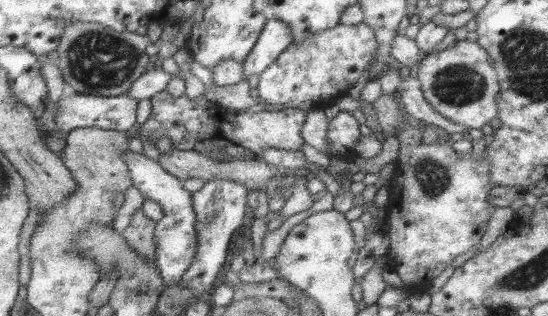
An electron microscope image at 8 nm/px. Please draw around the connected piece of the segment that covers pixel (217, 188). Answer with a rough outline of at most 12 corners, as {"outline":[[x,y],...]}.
{"outline":[[216,177],[193,193],[198,248],[182,277],[193,297],[215,287],[249,191]]}

